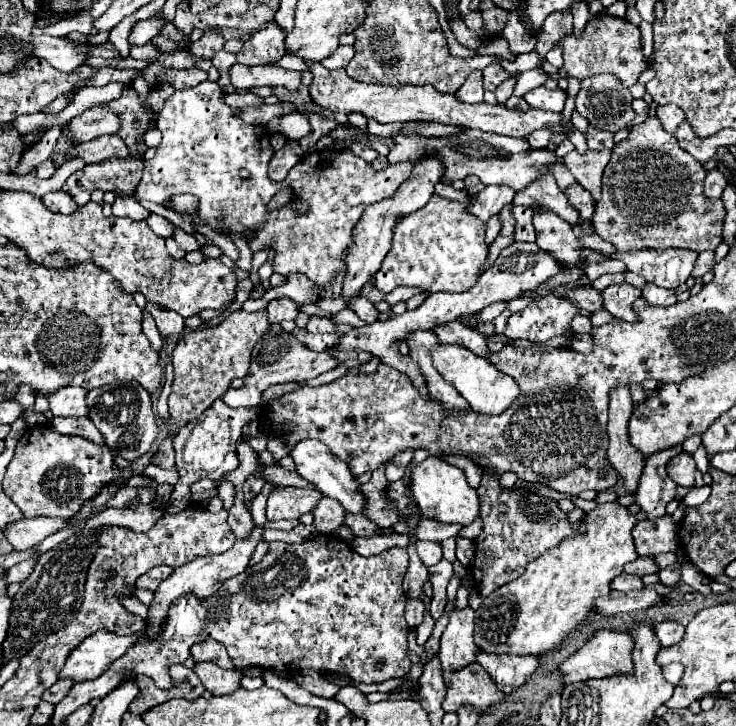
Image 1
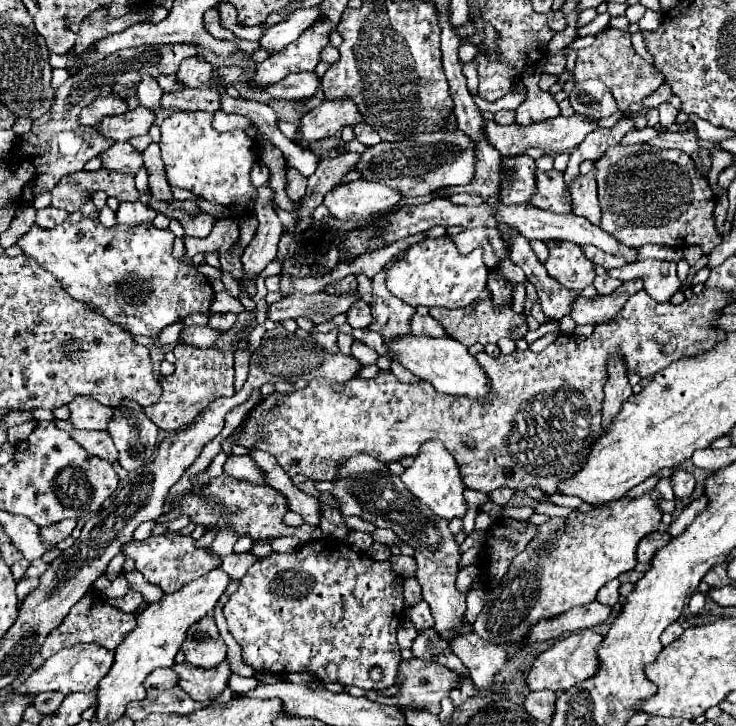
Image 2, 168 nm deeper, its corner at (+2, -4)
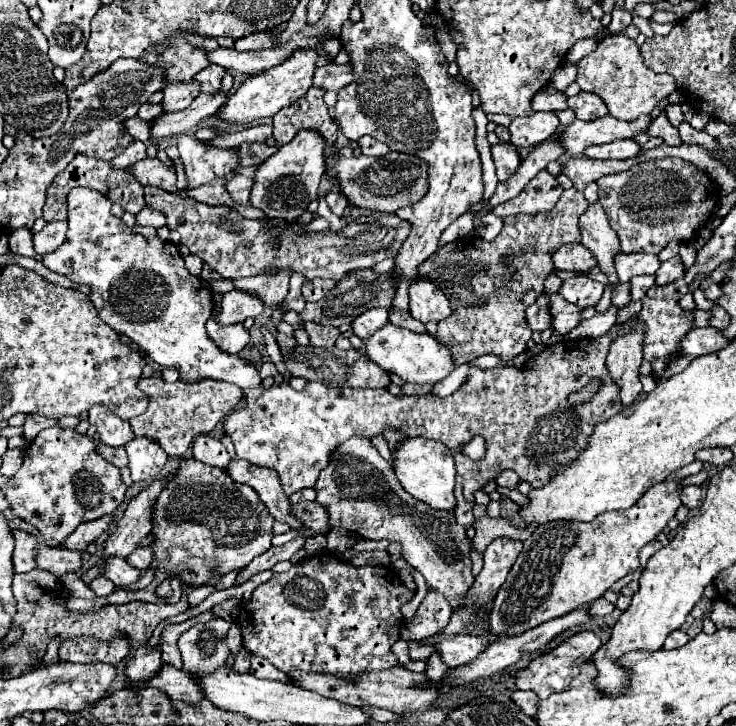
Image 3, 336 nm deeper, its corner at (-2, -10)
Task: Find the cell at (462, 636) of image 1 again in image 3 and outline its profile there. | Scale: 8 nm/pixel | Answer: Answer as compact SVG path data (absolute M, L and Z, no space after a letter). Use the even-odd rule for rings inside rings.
M351 438L337 448L331 464L319 474L317 502L329 512L331 528L347 528L369 540L389 540L403 546L403 558L425 576L427 588L445 596L453 610L459 608L461 594L473 584L471 542L465 528L457 524L453 512L431 508L403 492L393 466L379 456L369 440Z

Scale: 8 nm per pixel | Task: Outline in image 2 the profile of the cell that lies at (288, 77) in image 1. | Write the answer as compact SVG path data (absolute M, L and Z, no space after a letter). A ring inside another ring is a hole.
M299 72L291 74L285 80L273 84L267 88L267 92L273 98L285 98L285 100L301 100L309 98L317 92L321 78L315 72Z

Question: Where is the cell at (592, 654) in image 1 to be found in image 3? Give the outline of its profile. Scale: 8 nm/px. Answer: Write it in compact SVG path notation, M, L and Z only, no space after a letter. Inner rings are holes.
M579 632L571 638L567 638L555 650L531 660L531 664L523 672L517 674L517 688L519 690L533 690L541 700L549 698L553 692L565 692L569 688L571 680L579 674L579 666L583 662L589 662L599 646L601 646L601 640L593 632Z

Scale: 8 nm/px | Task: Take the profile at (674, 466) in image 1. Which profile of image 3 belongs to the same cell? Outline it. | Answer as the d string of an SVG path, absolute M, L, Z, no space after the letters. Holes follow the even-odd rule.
M687 486L683 488L681 492L681 502L687 506L687 508L695 508L699 504L699 498L701 498L701 488L699 486Z

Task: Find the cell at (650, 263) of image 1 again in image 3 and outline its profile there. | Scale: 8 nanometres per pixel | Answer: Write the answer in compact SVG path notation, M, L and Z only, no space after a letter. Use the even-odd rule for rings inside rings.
M563 244L551 254L551 258L557 270L589 272L593 266L597 266L597 260L587 248L583 248L583 244Z

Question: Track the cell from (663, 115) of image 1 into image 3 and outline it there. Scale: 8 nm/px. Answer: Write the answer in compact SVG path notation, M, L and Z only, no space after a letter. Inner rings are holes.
M669 104L667 108L665 108L665 114L667 114L667 118L669 118L669 122L677 128L679 124L681 124L681 120L683 120L683 112L681 112L681 106L679 104Z

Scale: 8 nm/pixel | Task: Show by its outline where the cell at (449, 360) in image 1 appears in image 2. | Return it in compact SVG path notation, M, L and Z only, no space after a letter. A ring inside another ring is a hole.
M403 336L403 338L383 338L391 352L391 360L399 362L403 368L413 372L417 378L433 384L437 392L457 394L467 398L485 398L489 394L489 382L481 366L467 352L461 342L455 342L449 336L431 338L431 336Z

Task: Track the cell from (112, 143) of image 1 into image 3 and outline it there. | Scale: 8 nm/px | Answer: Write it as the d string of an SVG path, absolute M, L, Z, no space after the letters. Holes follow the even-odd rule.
M145 158L135 162L131 166L131 174L143 186L157 186L174 194L181 192L175 186L175 172L165 164L161 164L157 158Z

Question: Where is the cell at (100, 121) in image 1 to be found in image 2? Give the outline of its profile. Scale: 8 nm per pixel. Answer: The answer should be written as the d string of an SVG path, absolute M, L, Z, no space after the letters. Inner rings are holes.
M137 106L133 112L125 112L121 116L113 116L113 118L105 118L97 128L103 136L115 140L115 142L127 142L133 136L143 136L149 134L149 128L155 122L155 112L145 108L145 106Z

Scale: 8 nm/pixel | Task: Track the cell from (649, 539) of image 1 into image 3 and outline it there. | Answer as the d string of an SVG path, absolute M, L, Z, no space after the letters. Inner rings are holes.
M654 540L653 542L650 542L646 546L644 546L639 553L639 561L641 567L645 568L649 558L651 558L651 556L653 556L653 554L655 554L655 552L661 549L662 547L663 545L657 540Z

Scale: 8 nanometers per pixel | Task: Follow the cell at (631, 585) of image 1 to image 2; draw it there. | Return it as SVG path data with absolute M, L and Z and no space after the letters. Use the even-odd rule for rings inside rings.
M611 580L607 586L603 586L597 594L597 600L605 606L615 606L617 602L621 602L621 598L619 598L619 580Z

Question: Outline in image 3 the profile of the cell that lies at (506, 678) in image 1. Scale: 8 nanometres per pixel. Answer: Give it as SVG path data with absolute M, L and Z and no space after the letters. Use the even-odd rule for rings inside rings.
M455 634L455 636L433 636L429 638L441 652L443 662L449 668L467 666L471 664L487 646L487 636L473 636L473 634Z

